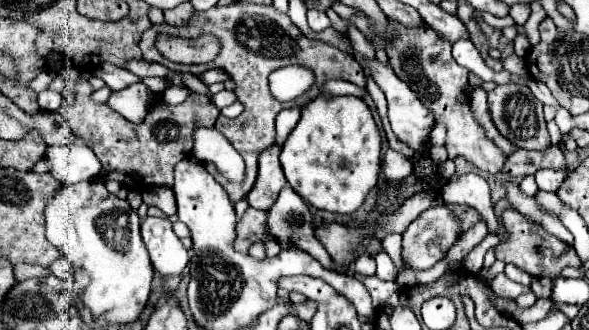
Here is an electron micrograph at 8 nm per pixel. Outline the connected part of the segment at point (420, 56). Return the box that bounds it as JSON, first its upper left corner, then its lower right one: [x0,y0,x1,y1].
[390,21,504,175]

